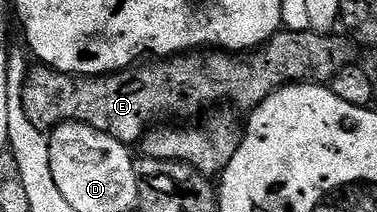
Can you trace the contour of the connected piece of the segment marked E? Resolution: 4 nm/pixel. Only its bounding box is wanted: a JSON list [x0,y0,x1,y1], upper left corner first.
[21,30,359,146]

